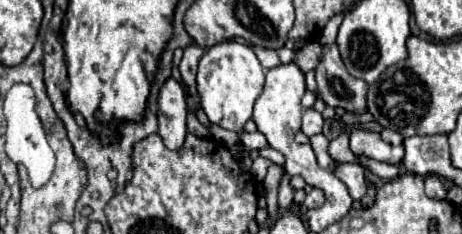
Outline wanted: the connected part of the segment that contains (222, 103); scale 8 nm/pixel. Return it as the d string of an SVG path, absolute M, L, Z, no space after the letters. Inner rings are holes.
M228 41L216 47L210 47L198 65L198 93L202 99L202 109L208 119L224 129L232 129L236 133L244 131L246 121L252 117L252 109L256 99L264 89L264 69L252 51L252 47L236 41Z

